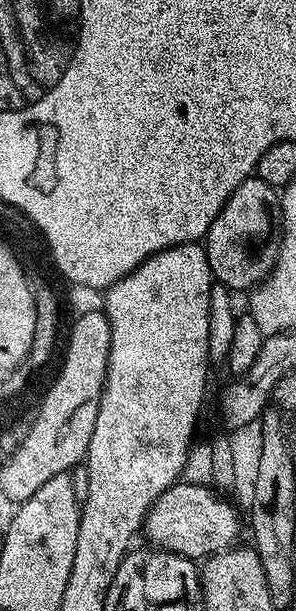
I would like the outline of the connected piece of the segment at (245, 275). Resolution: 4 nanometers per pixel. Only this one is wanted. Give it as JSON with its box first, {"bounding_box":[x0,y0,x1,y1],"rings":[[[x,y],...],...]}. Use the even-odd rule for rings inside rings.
{"bounding_box":[206,177,280,291],"rings":[[[247,177],[234,195],[226,199],[222,211],[208,229],[206,248],[215,280],[231,291],[255,289],[271,273],[276,264],[276,252],[280,250],[277,190],[270,183],[262,183],[260,177]]]}

